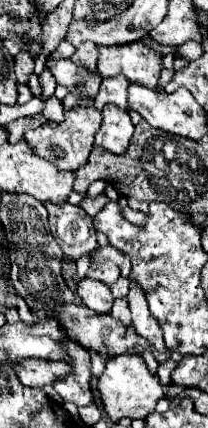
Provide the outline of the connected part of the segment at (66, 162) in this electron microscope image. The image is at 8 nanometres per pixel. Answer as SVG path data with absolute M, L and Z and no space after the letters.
M72 107L70 111L64 113L64 121L60 123L48 121L40 129L28 131L24 139L28 141L28 145L36 155L54 163L60 171L78 171L88 163L88 155L92 151L94 135L100 129L100 123L102 123L102 113L96 111L94 107Z

